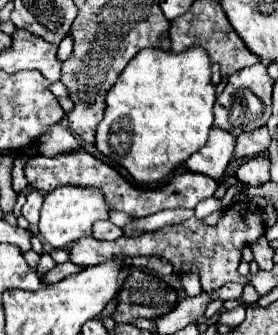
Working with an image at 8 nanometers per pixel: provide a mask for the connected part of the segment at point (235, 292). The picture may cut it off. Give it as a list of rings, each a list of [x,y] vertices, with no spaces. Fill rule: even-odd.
[[[226,283],[220,289],[216,289],[214,293],[210,293],[210,297],[212,299],[222,299],[222,301],[226,301],[226,299],[240,299],[242,291],[244,291],[244,287],[240,283]]]

